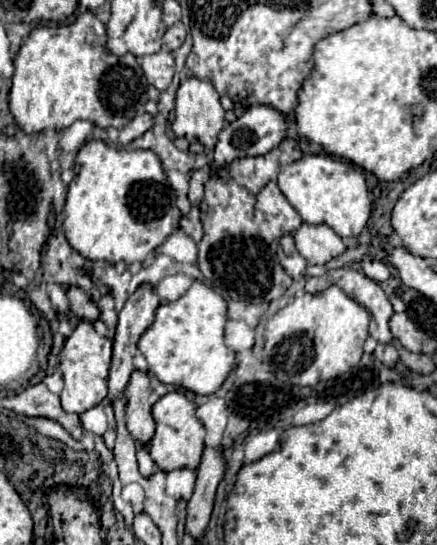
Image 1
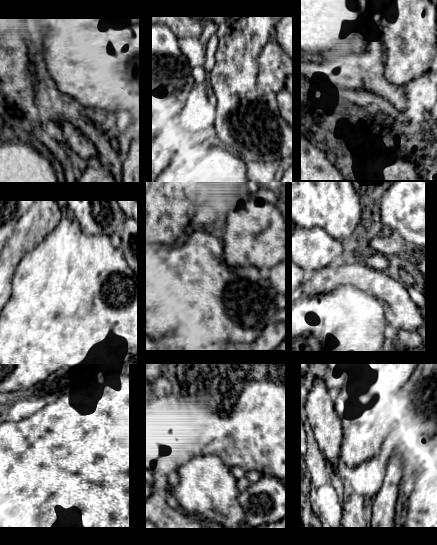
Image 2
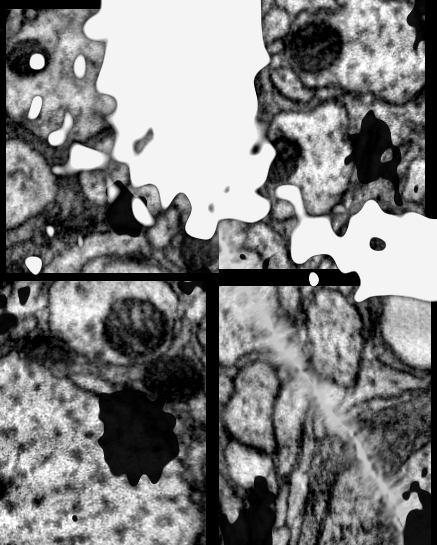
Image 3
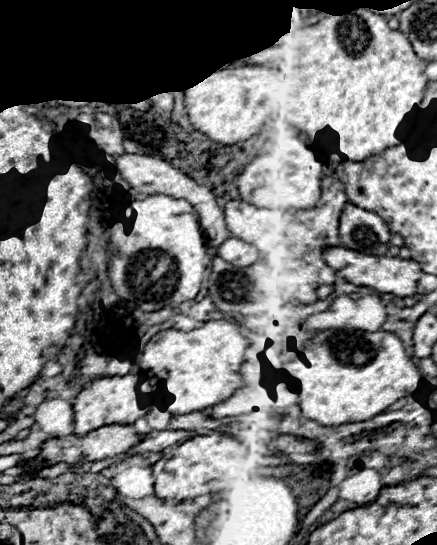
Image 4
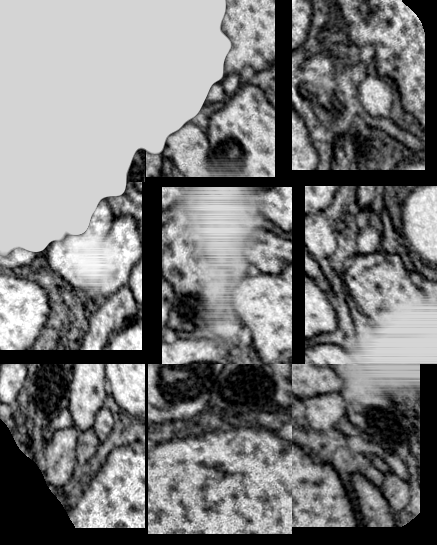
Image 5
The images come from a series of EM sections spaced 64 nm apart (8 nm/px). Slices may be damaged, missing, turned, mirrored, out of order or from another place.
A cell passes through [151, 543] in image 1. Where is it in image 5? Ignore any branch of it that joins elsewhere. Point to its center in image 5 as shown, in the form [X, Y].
[397, 492]

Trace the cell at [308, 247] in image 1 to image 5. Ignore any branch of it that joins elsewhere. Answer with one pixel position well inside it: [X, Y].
[121, 249]

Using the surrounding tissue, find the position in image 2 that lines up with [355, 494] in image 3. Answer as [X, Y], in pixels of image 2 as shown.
[389, 175]

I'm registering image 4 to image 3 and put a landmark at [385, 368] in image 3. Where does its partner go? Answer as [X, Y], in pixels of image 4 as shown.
[187, 526]

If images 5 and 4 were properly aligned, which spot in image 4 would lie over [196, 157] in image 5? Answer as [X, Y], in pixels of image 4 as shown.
[356, 319]

